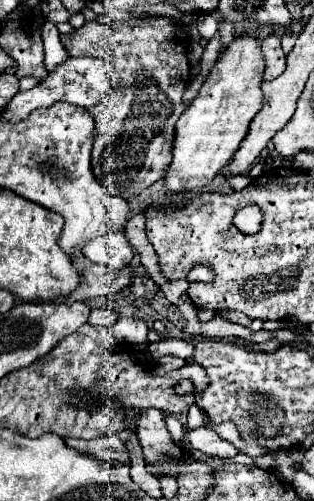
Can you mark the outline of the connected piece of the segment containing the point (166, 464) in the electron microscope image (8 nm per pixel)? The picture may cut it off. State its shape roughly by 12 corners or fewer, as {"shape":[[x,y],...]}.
{"shape":[[163,411],[141,413],[137,437],[151,471],[179,475],[185,451],[169,441]]}

